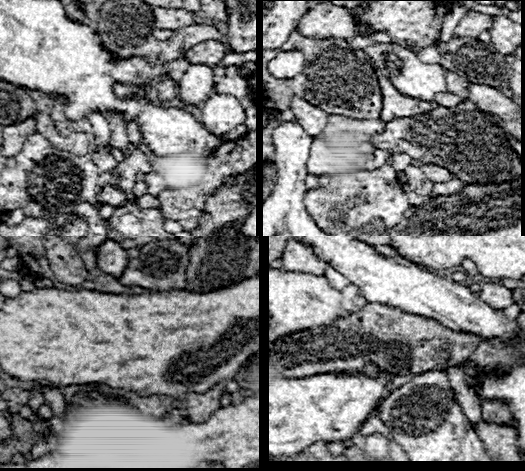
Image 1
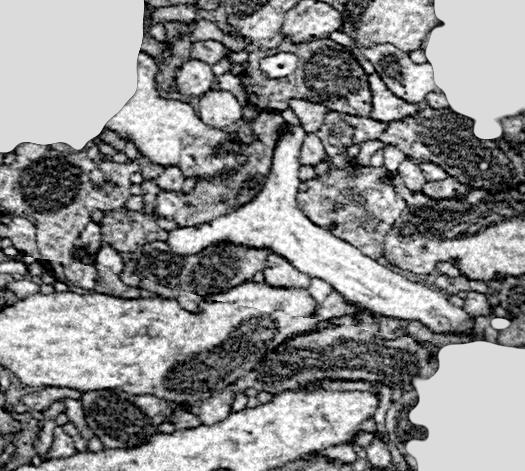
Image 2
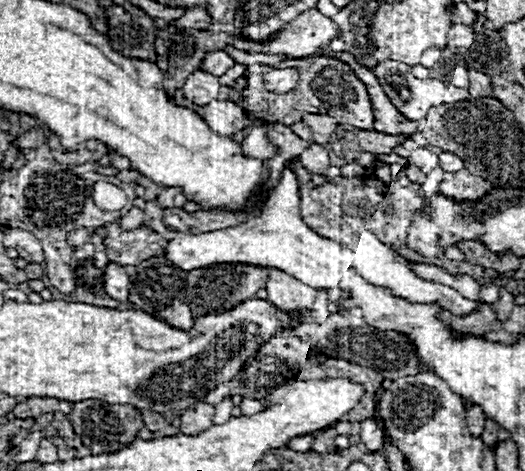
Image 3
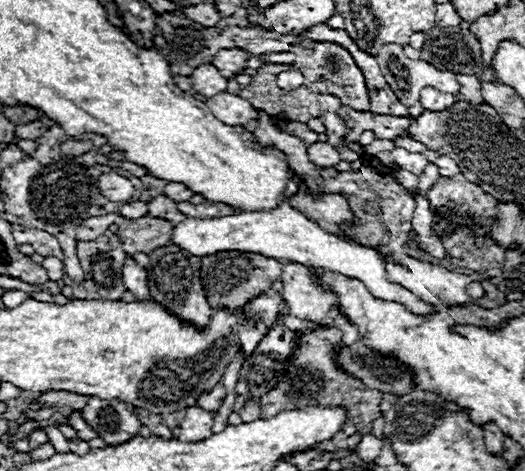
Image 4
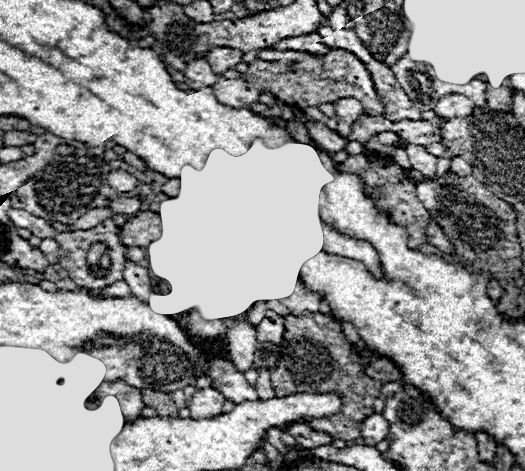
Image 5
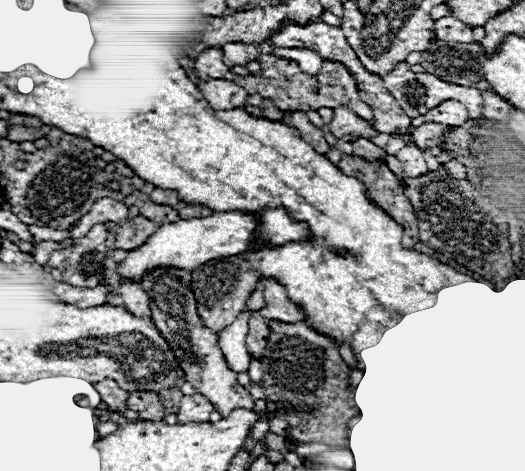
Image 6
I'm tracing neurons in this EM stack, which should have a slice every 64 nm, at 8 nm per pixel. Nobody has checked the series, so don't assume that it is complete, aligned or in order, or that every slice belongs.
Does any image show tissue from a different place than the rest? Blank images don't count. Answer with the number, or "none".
none

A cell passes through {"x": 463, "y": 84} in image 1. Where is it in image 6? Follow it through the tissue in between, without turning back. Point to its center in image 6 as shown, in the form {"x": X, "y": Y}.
{"x": 497, "y": 110}

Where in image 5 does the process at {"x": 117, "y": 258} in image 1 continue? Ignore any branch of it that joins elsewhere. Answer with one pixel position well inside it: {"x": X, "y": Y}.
{"x": 135, "y": 275}

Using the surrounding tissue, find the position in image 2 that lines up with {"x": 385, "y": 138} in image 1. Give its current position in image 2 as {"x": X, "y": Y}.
{"x": 379, "y": 136}

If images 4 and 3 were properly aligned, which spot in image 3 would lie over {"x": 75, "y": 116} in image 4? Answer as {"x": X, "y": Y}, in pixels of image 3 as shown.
{"x": 71, "y": 127}

